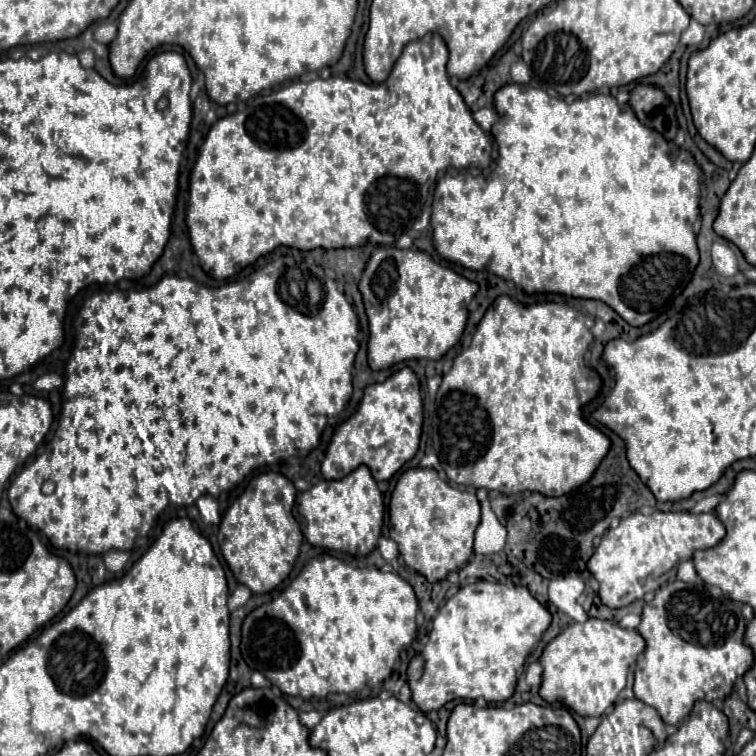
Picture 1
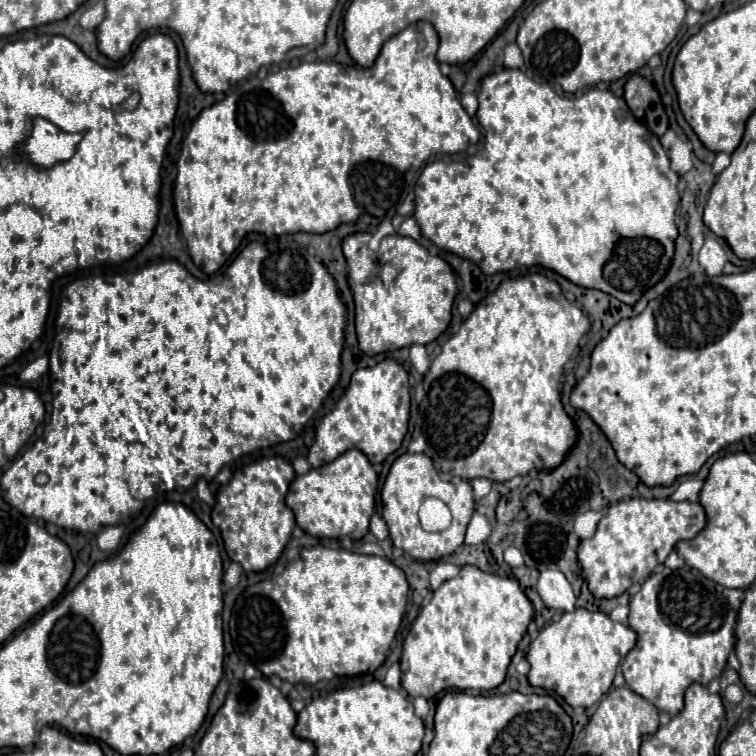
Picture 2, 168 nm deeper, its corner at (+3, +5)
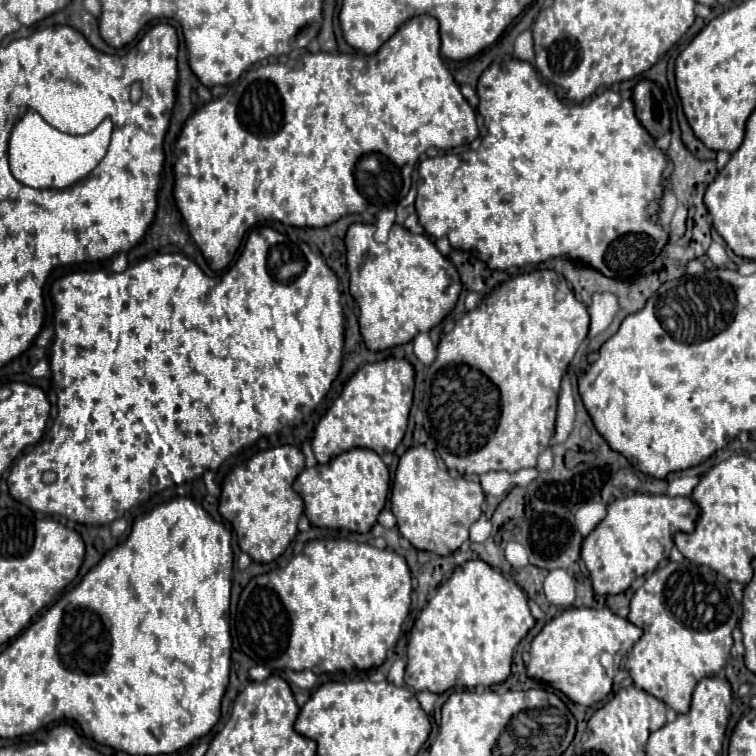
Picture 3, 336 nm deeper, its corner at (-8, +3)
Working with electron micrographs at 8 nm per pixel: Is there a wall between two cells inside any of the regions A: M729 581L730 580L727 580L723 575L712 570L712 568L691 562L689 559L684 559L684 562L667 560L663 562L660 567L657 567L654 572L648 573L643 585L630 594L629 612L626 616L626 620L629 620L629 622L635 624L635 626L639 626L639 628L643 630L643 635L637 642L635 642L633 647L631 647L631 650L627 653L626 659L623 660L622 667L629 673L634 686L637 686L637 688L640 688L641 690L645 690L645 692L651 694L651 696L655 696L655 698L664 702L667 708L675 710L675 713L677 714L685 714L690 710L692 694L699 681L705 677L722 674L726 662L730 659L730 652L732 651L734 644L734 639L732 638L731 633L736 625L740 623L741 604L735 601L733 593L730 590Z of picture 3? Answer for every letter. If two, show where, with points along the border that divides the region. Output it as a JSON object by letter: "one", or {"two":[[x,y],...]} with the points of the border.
{"A":"one"}

